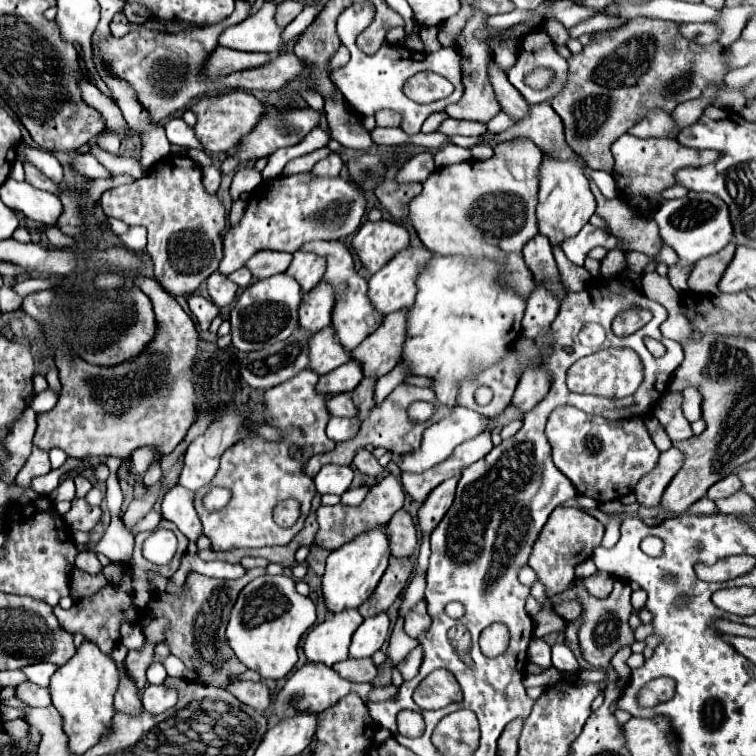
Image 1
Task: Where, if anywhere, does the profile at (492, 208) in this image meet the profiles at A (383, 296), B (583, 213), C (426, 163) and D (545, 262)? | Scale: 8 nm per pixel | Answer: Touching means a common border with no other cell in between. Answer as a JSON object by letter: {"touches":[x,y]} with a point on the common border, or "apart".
{"A":{"touches":[429,249]},"B":{"touches":[537,194]},"C":{"touches":[428,175]},"D":{"touches":[523,256]}}

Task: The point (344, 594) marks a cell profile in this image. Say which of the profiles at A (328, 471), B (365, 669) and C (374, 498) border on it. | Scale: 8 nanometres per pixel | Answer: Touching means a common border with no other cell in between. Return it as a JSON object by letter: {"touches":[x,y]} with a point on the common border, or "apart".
{"A":"apart","B":"apart","C":{"touches":[358,535]}}

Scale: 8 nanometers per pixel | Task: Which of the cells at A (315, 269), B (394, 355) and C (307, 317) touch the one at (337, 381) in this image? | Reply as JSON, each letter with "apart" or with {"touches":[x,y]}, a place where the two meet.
{"A":"apart","B":{"touches":[361,366]},"C":"apart"}

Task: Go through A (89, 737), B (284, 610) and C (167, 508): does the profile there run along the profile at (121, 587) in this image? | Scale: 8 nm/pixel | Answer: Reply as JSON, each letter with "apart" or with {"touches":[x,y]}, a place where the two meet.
{"A":{"touches":[98,647]},"B":"apart","C":{"touches":[177,527]}}

